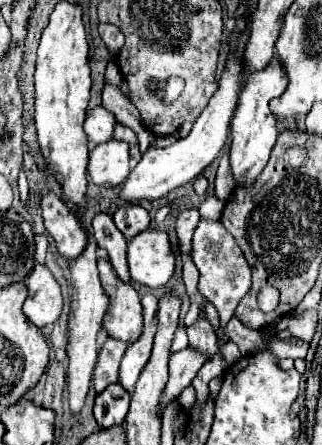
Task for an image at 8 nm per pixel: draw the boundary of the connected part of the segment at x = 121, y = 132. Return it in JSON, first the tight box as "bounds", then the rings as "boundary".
{"bounds":[113,123,141,163],"boundary":[[[117,123],[113,137],[119,139],[119,141],[127,141],[129,143],[129,153],[131,153],[131,159],[135,163],[141,159],[141,153],[139,153],[139,147],[137,147],[137,135],[129,127],[123,127],[121,123]]]}

